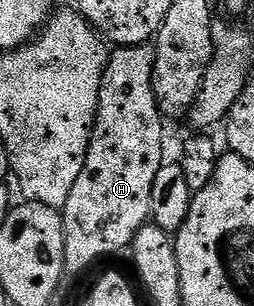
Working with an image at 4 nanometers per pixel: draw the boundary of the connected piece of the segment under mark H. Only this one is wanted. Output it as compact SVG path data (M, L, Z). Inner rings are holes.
M147 43L115 48L109 54L103 73L98 110L83 171L72 186L68 203L60 210L66 236L64 255L67 274L82 273L89 265L96 264L101 257L110 257L121 249L129 250L133 246L136 231L140 231L140 227L151 220L152 183L156 180L156 171L160 171L164 163L162 144L166 141L166 133L162 130L162 124L164 118L154 94L154 45Z

